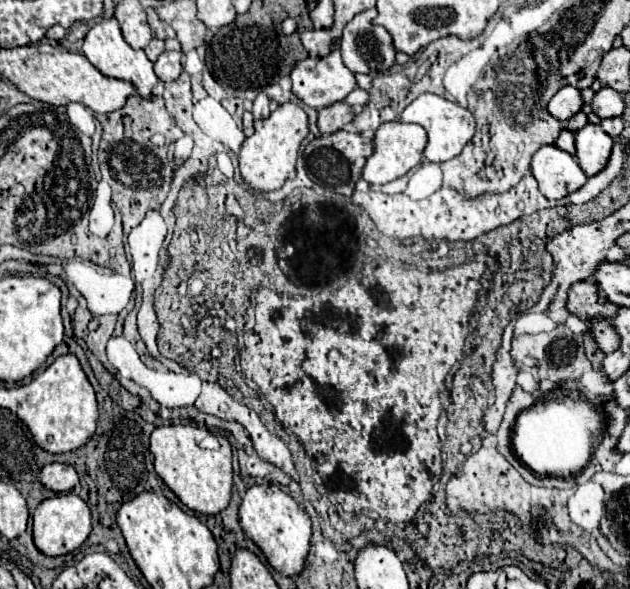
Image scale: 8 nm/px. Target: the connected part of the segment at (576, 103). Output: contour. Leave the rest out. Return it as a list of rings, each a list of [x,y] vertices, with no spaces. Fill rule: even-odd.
[[[564,86],[550,100],[548,112],[558,120],[570,120],[576,112],[582,110],[582,106],[584,106],[584,100],[580,96],[580,90],[574,86]]]

